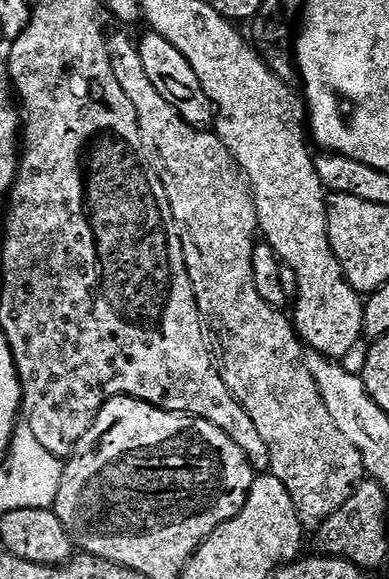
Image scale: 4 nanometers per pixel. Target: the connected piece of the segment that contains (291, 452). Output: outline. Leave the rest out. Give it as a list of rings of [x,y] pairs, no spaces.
[[[110,33],[108,40],[111,68],[115,72],[115,80],[119,80],[119,88],[123,88],[123,92],[127,92],[127,100],[131,100],[131,104],[135,108],[137,127],[139,128],[139,140],[141,141],[141,153],[145,155],[146,162],[153,167],[158,180],[163,184],[163,188],[167,192],[167,200],[171,204],[173,221],[184,234],[181,240],[181,247],[185,249],[185,263],[187,264],[187,272],[189,273],[189,279],[195,292],[197,309],[201,312],[204,325],[211,331],[212,337],[213,334],[217,337],[217,342],[221,345],[221,358],[219,354],[221,379],[227,384],[227,388],[235,396],[235,400],[239,400],[239,404],[245,409],[247,416],[251,416],[251,421],[254,422],[255,428],[259,428],[263,440],[267,440],[269,470],[279,480],[283,480],[283,488],[287,488],[287,492],[291,492],[291,500],[295,504],[302,527],[309,528],[310,526],[310,528],[316,528],[322,526],[332,514],[339,512],[339,508],[343,508],[343,504],[347,504],[347,500],[351,500],[351,496],[357,491],[358,486],[361,485],[363,479],[366,477],[365,465],[361,459],[359,448],[355,448],[355,444],[351,444],[351,440],[347,440],[347,436],[343,436],[343,432],[339,432],[339,427],[335,425],[335,420],[331,420],[331,412],[327,412],[327,404],[323,404],[323,396],[319,396],[319,388],[315,384],[315,380],[305,363],[306,347],[303,345],[301,339],[297,337],[297,332],[292,321],[288,317],[277,318],[278,311],[274,307],[268,306],[263,300],[263,296],[259,296],[259,292],[256,291],[251,265],[254,248],[257,245],[255,236],[258,237],[260,226],[249,184],[246,182],[244,174],[241,173],[241,167],[233,159],[227,147],[218,140],[216,133],[210,132],[205,128],[187,125],[179,116],[179,112],[175,112],[175,108],[171,108],[171,104],[167,104],[167,100],[163,100],[163,96],[159,96],[159,92],[155,92],[151,80],[147,80],[146,70],[143,69],[143,60],[137,51],[138,43],[136,41],[132,42],[125,34]]]

